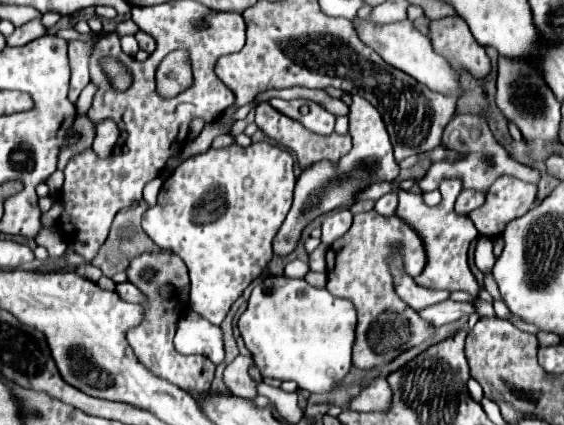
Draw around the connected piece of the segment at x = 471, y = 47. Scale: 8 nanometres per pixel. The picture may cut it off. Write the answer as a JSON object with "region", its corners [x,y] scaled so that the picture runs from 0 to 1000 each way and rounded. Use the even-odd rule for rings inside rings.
{"region":[[[793,38],[782,47],[764,47],[761,89],[768,118],[782,127],[807,169],[832,169],[842,184],[860,184],[871,169],[871,141],[856,108],[842,99],[832,61],[810,42]]]}

